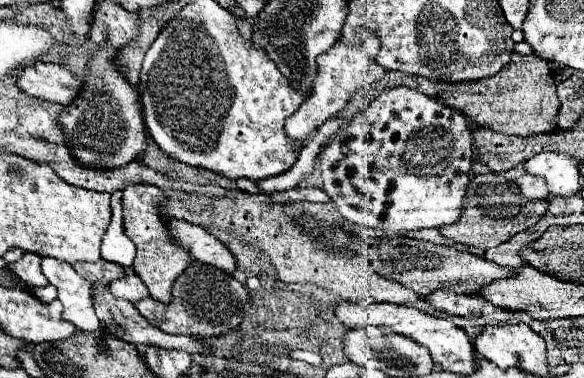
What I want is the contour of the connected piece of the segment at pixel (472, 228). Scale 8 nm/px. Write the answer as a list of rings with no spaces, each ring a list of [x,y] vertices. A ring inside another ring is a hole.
[[[474,174],[470,176],[466,188],[466,206],[462,208],[462,218],[456,224],[442,226],[438,232],[454,242],[480,246],[480,248],[494,248],[514,234],[528,230],[536,224],[536,220],[546,212],[548,202],[544,200],[528,200],[520,194],[518,186],[506,180],[502,174]]]

